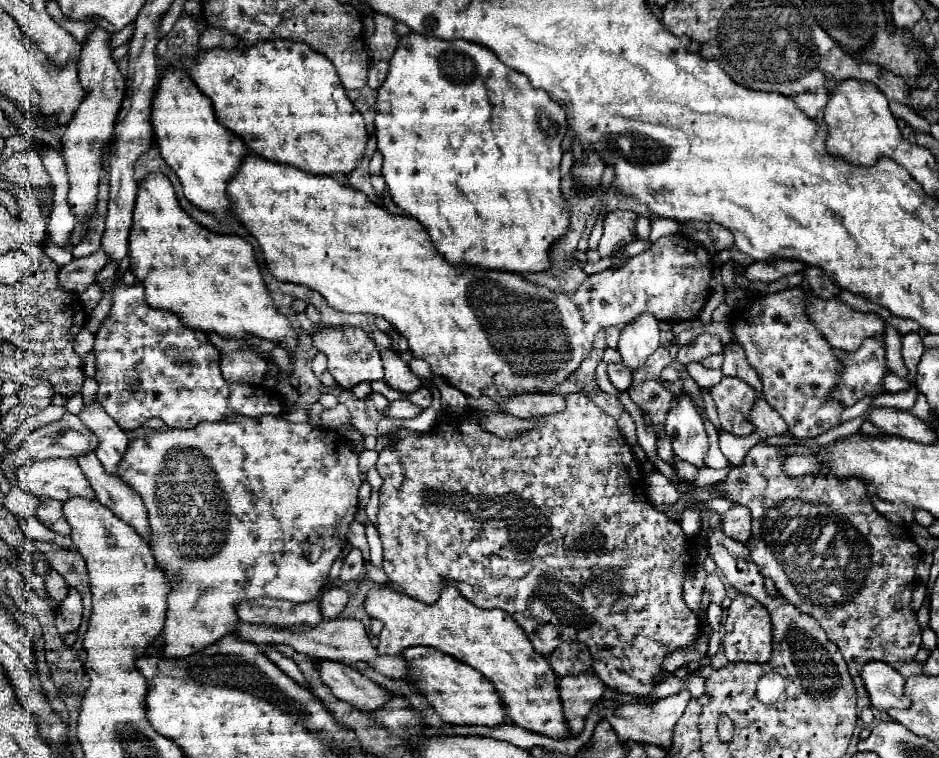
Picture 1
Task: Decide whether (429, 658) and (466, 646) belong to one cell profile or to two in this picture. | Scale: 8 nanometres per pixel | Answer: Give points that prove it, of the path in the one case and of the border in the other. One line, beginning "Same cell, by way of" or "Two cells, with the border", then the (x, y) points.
Two cells, with the border (401, 654), (408, 647), (413, 646), (426, 646), (437, 649), (479, 671), (479, 674), (482, 674), (484, 679), (487, 679), (494, 686), (496, 692)

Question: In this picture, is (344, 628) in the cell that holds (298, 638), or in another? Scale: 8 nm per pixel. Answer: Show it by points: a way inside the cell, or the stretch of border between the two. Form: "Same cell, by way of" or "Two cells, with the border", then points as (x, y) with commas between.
Same cell, by way of (305, 634), (328, 641)

